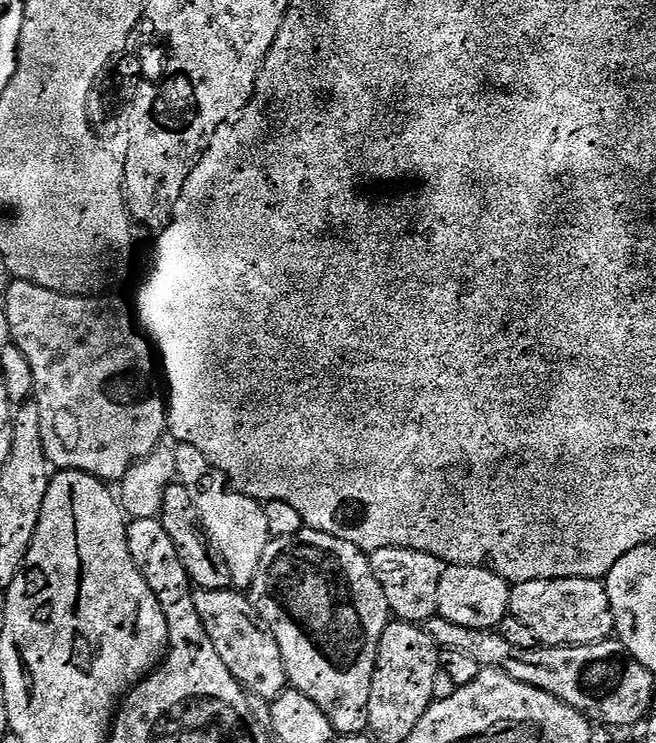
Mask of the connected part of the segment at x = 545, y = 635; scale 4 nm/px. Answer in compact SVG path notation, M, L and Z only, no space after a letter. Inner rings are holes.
M538 579L536 588L544 588L544 596L552 592L552 596L564 596L564 600L528 600L524 608L528 608L528 620L536 620L536 624L528 627L535 634L539 645L543 647L565 646L577 647L591 645L605 641L604 638L612 636L615 631L612 607L609 602L607 585L601 580L594 579ZM552 584L552 588L548 588ZM556 588L564 588L564 592L556 592ZM536 612L536 616L532 616Z

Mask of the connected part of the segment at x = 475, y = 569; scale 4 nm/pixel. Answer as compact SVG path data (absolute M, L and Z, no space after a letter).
M449 564L435 581L438 604L436 612L442 619L470 630L499 629L502 618L510 615L512 588L507 580L486 566L479 564Z

